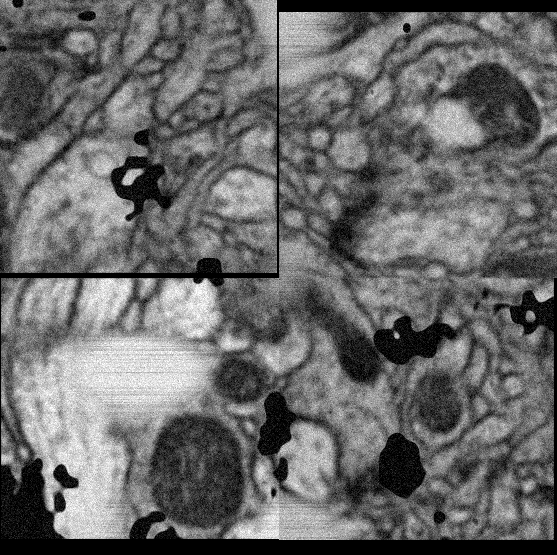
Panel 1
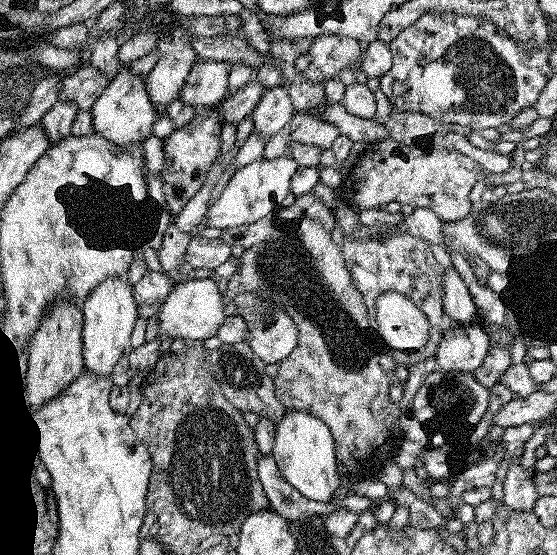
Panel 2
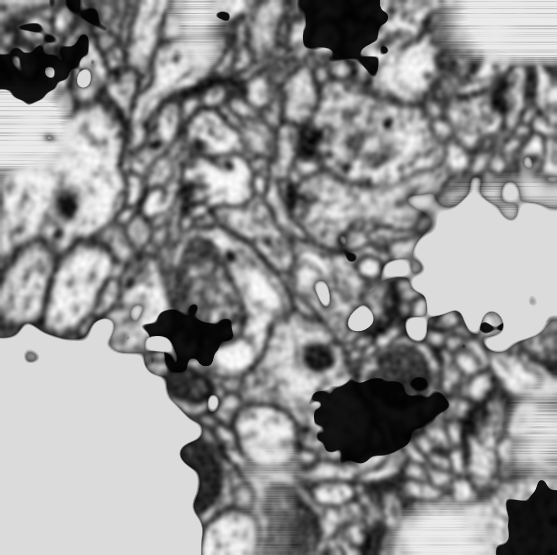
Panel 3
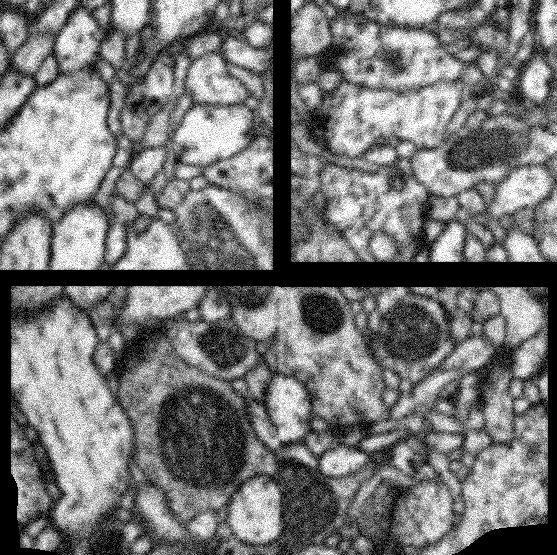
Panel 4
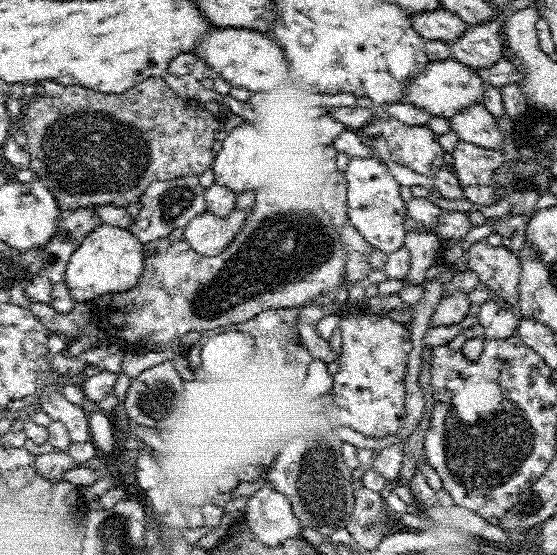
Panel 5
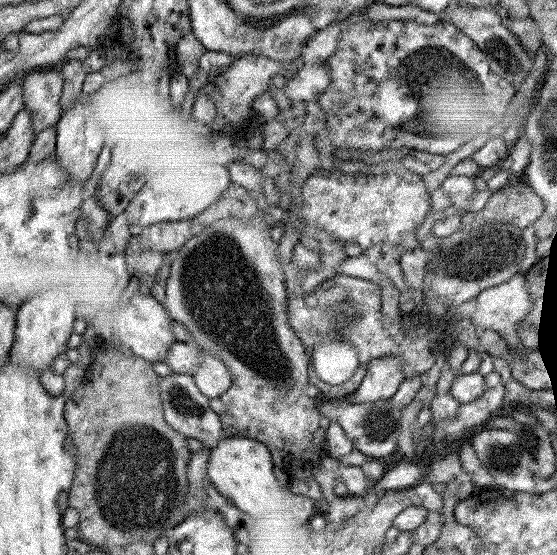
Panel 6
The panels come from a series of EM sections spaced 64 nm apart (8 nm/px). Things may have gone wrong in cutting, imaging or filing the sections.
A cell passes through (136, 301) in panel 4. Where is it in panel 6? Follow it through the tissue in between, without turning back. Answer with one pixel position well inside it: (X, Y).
(147, 330)

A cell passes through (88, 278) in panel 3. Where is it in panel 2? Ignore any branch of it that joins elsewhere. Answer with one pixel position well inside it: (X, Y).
(109, 319)

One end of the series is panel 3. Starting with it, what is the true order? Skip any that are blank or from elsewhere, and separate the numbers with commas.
3, 4, 1, 2, 5, 6

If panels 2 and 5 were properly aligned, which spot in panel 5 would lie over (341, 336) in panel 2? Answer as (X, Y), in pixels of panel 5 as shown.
(214, 299)

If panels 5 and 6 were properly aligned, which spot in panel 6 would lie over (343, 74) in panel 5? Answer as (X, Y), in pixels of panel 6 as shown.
(58, 230)

